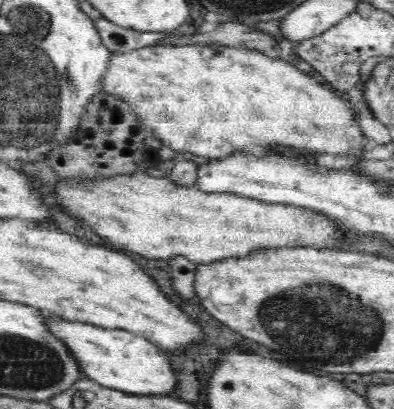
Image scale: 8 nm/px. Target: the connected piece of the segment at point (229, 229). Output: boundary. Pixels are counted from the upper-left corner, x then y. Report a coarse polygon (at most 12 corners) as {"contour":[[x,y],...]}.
{"contour":[[146,172],[56,180],[102,240],[194,262],[331,250],[326,219]]}

